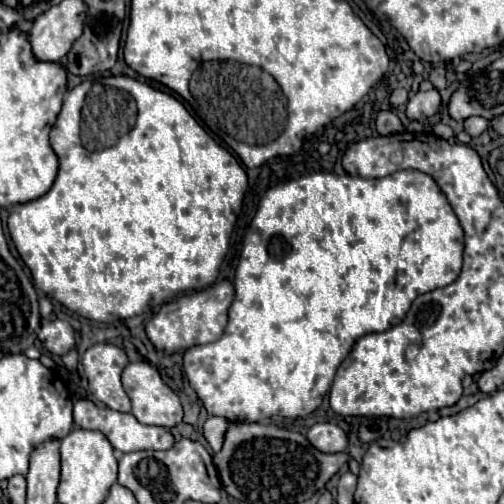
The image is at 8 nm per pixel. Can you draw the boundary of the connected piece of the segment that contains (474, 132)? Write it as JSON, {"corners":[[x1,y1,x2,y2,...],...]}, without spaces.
{"corners":[[470,117,466,123,464,123,464,129,470,137,478,137,480,133,484,133,488,127,488,121,482,119,482,117]]}

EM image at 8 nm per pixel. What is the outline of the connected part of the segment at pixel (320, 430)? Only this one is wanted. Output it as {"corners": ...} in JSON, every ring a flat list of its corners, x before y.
{"corners":[[316,423,308,431,308,441,324,453,340,453,348,449,346,433,332,423]]}

